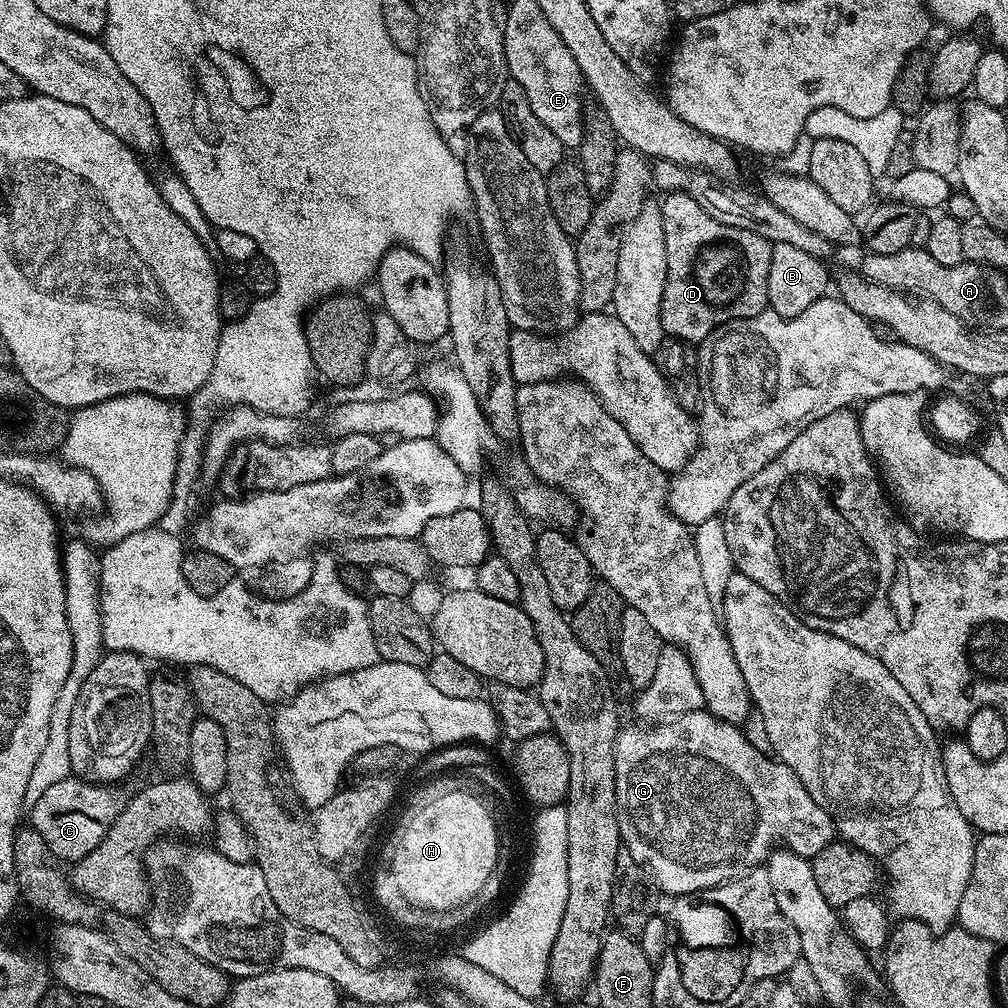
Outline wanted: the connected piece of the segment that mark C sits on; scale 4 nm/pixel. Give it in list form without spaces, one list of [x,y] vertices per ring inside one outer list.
[[[66,778],[62,782],[54,782],[42,790],[42,798],[34,802],[30,810],[31,827],[42,834],[42,842],[46,842],[49,853],[57,861],[75,862],[81,860],[102,838],[106,838],[106,830],[126,810],[126,806],[134,795],[133,789],[123,788],[123,783],[94,784],[91,780]]]

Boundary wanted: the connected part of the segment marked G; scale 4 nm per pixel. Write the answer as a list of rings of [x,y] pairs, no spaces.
[[[701,710],[673,716],[663,722],[653,723],[651,726],[640,727],[644,728],[624,726],[616,733],[614,774],[616,775],[618,830],[620,831],[621,845],[628,848],[638,863],[648,869],[661,893],[669,892],[669,897],[675,898],[725,884],[728,880],[735,880],[736,877],[743,876],[753,868],[761,867],[779,844],[789,848],[794,854],[811,858],[822,851],[827,844],[833,843],[837,839],[836,824],[826,809],[818,802],[814,802],[814,798],[810,798],[810,794],[806,790],[806,786],[802,786],[798,774],[775,758],[767,760],[768,756],[763,751],[756,749],[737,725],[728,724],[712,715],[711,712]]]

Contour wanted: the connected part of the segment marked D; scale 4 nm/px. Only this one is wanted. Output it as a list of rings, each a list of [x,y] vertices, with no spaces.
[[[681,192],[667,193],[659,201],[662,234],[666,234],[666,288],[662,290],[662,326],[669,337],[685,342],[705,340],[717,328],[733,321],[756,316],[768,308],[766,278],[770,278],[772,243],[750,230],[717,222]]]

